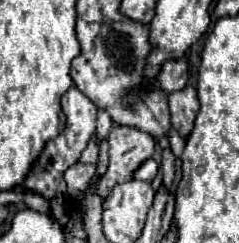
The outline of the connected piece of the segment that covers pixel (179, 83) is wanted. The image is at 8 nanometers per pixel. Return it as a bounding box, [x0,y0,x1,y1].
[157,56,187,94]

